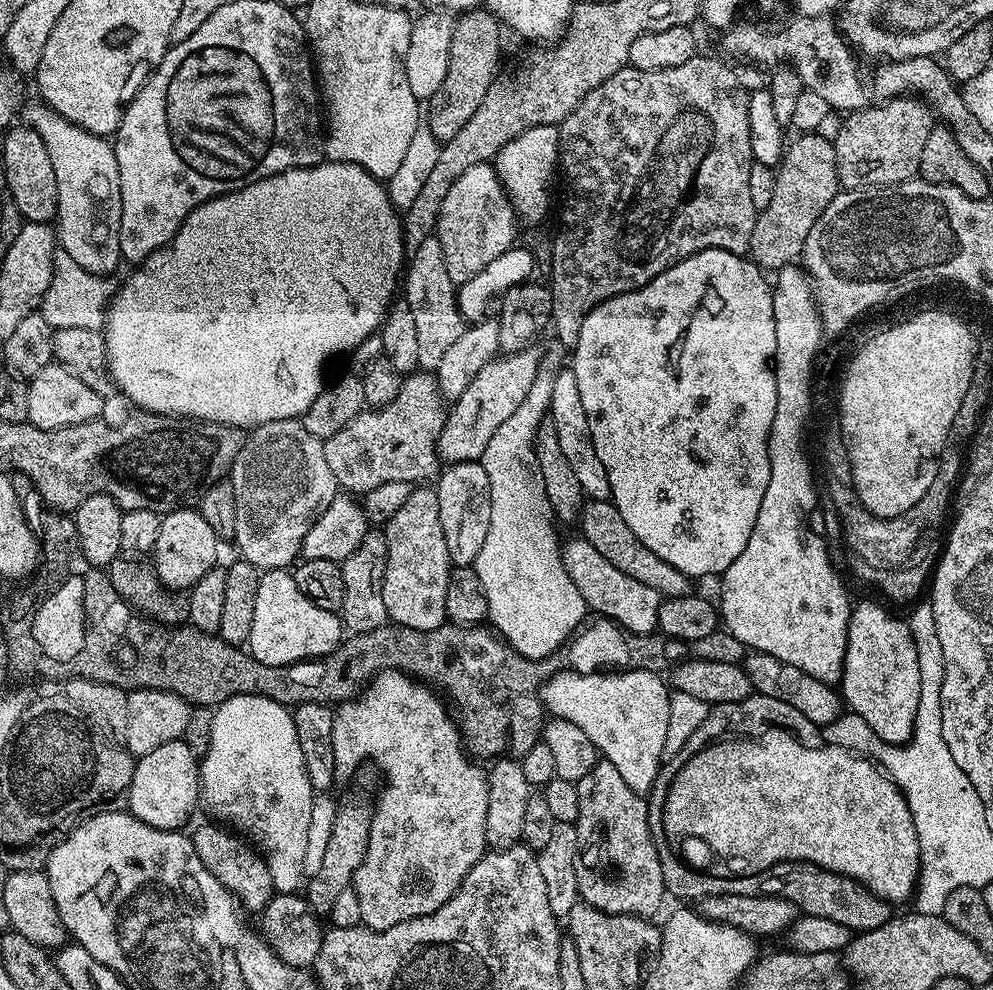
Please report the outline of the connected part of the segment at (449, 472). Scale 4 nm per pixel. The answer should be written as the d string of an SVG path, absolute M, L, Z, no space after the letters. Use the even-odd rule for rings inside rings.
M480 460L449 463L439 473L434 487L438 494L438 514L442 518L442 534L453 565L475 565L478 550L490 528L490 478Z

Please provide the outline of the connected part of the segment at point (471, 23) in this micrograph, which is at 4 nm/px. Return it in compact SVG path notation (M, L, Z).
M473 10L456 20L454 39L450 42L450 70L436 93L426 100L426 123L438 141L449 140L470 122L474 110L482 106L486 90L498 78L500 68L500 32L502 25L491 12Z

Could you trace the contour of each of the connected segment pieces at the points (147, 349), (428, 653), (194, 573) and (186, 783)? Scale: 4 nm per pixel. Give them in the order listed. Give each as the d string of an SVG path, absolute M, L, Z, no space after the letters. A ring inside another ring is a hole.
M325 162L316 164L313 168L291 168L285 172L280 172L277 176L270 178L262 178L258 182L254 182L250 186L246 186L242 190L234 190L227 192L221 196L215 196L212 200L207 200L202 206L195 208L193 212L185 218L182 226L176 231L175 238L166 248L160 248L152 253L147 260L143 261L135 269L136 272L129 278L125 284L119 285L118 291L112 298L111 304L108 305L106 313L106 323L102 329L104 333L104 341L106 342L106 350L108 351L108 369L112 375L112 381L116 383L117 389L128 400L136 403L137 409L145 412L156 412L160 416L179 416L181 418L191 418L193 420L209 420L215 424L229 424L235 428L251 430L257 428L260 424L266 422L274 422L275 420L294 420L303 417L305 410L314 402L314 398L318 398L318 394L326 387L326 379L324 380L324 367L331 362L335 356L343 357L345 354L351 353L352 349L357 348L363 340L379 333L385 316L388 315L393 303L394 297L398 292L398 285L402 280L402 269L406 264L406 253L404 251L404 230L402 227L401 213L393 206L392 200L388 196L388 189L381 181L376 180L366 170L362 170L362 166L354 166L353 164L333 164Z
M152 622L141 623L138 631L136 632L137 642L134 645L127 645L124 647L124 653L128 655L124 659L124 664L118 664L118 672L108 672L104 674L104 678L110 678L108 683L110 686L118 686L125 690L131 690L133 688L153 688L154 690L166 690L167 692L173 692L178 694L182 699L193 706L215 706L226 702L230 698L235 696L245 696L246 694L254 694L255 696L265 696L270 698L274 702L283 704L285 706L295 706L298 704L305 704L306 702L318 702L319 704L326 704L332 706L339 706L346 700L352 699L354 696L360 694L360 689L368 683L369 680L375 678L379 672L385 672L393 668L396 672L403 672L409 676L416 677L417 680L423 680L429 685L435 686L451 703L456 703L455 711L461 712L464 715L464 724L462 720L462 736L466 741L467 747L471 749L473 753L481 752L482 755L488 756L491 752L500 752L496 754L507 754L512 758L519 758L526 754L526 750L530 750L530 746L534 746L541 739L542 729L546 723L546 709L544 704L540 701L539 695L535 691L528 692L532 688L532 684L528 680L532 680L536 676L533 661L525 660L523 656L519 656L510 645L505 644L503 639L495 631L489 630L484 626L465 626L462 624L454 624L451 622L445 622L442 626L438 626L434 630L410 630L410 626L402 626L401 624L393 624L391 622L384 624L378 630L370 630L369 632L357 632L349 635L347 638L341 640L338 647L330 653L328 656L321 656L315 660L300 660L296 664L287 664L286 666L266 666L262 662L258 662L258 658L254 658L251 652L245 650L243 647L226 642L218 634L211 632L203 632L197 628L191 626L157 626Z
M195 507L176 508L172 512L163 513L158 530L158 542L154 549L154 567L164 587L187 590L198 582L198 578L202 578L202 574L217 567L216 543L216 532Z
M183 739L166 742L166 746L158 746L158 750L150 750L150 754L136 760L134 778L126 793L127 811L137 816L146 826L154 826L158 830L180 830L198 808L200 798L200 760L184 744Z

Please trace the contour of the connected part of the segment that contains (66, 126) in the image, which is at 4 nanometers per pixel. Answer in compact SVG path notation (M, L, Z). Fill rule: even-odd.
M43 102L29 103L23 109L22 120L46 142L46 154L54 166L58 182L58 210L54 231L63 255L74 258L82 270L107 277L119 264L120 227L122 226L122 194L118 182L116 149L103 136L96 136L72 124L62 114Z

